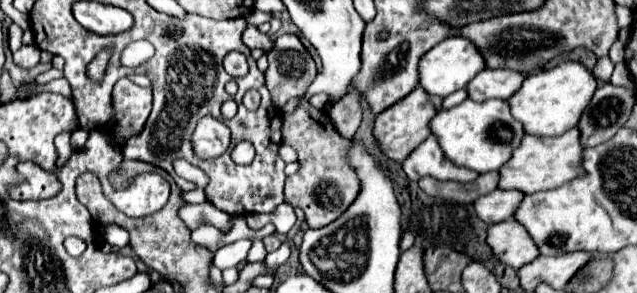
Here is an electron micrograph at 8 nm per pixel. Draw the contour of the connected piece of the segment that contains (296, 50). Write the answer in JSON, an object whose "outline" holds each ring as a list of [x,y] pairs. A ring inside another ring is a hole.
{"outline":[[[281,34],[267,56],[267,88],[273,104],[281,108],[289,98],[305,94],[317,74],[315,62],[295,34]]]}

